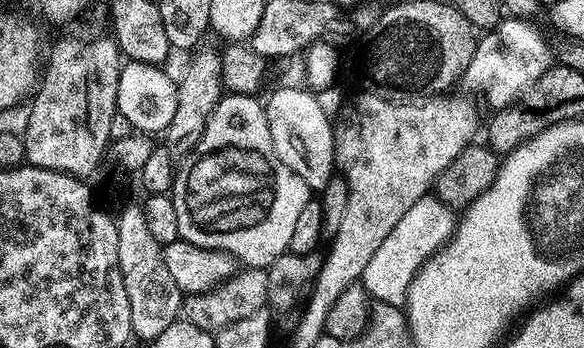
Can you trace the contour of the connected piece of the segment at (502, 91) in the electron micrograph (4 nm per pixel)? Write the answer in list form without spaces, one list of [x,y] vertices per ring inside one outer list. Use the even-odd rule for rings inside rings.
[[[506,17],[478,40],[463,82],[488,94],[494,109],[513,106],[548,66],[546,45],[529,20]]]

